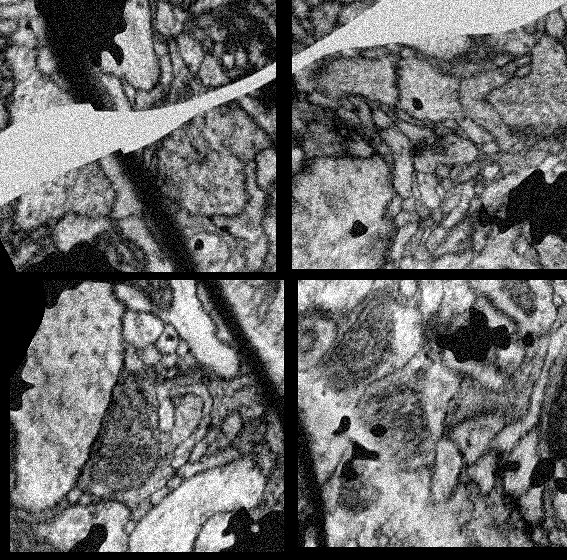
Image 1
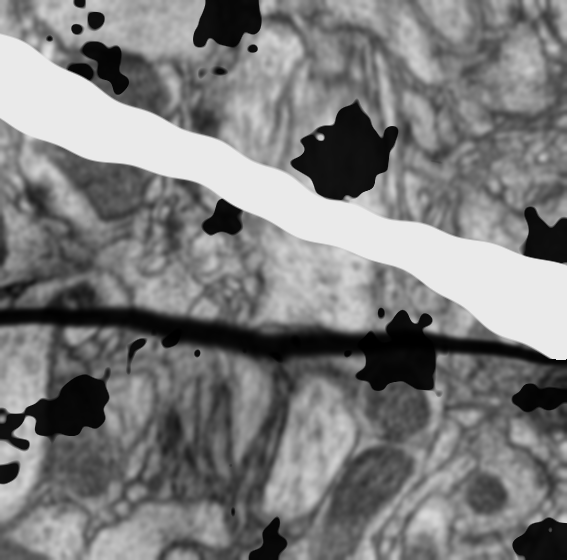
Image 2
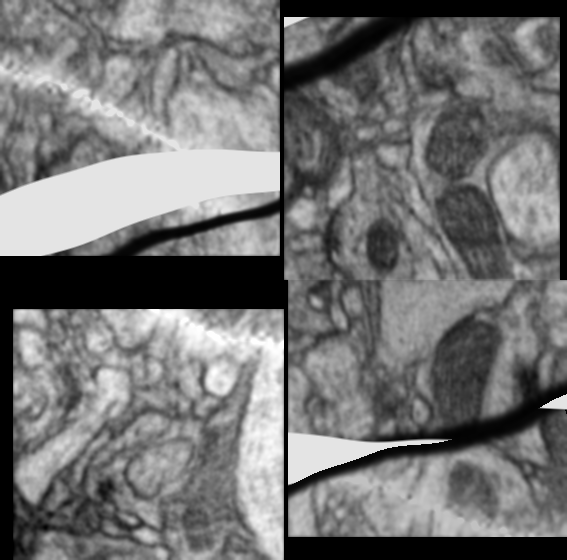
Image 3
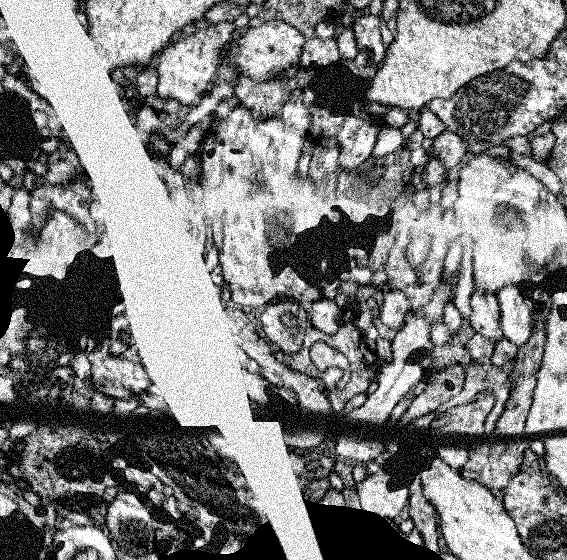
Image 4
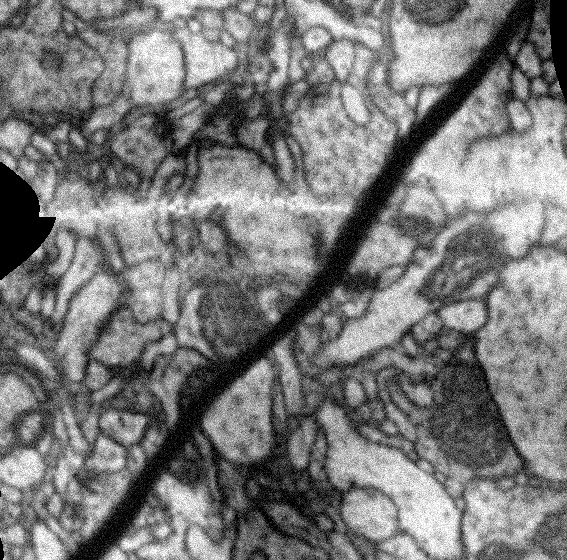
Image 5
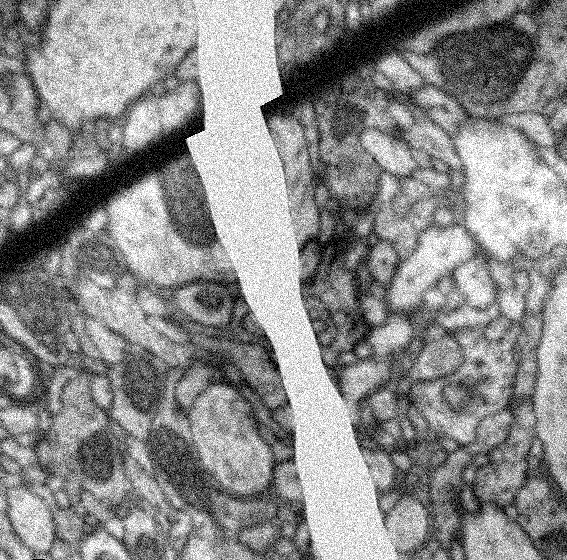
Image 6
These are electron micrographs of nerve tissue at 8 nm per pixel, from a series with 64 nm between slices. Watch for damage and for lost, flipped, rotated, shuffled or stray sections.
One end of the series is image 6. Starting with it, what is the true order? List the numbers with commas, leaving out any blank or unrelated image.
6, 4, 3, 2, 1, 5

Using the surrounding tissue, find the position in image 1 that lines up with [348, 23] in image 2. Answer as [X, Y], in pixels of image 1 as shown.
[338, 101]

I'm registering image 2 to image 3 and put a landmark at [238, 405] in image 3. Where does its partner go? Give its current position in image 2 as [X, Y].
[55, 358]

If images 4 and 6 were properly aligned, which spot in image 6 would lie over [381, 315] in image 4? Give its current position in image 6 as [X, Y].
[366, 262]

